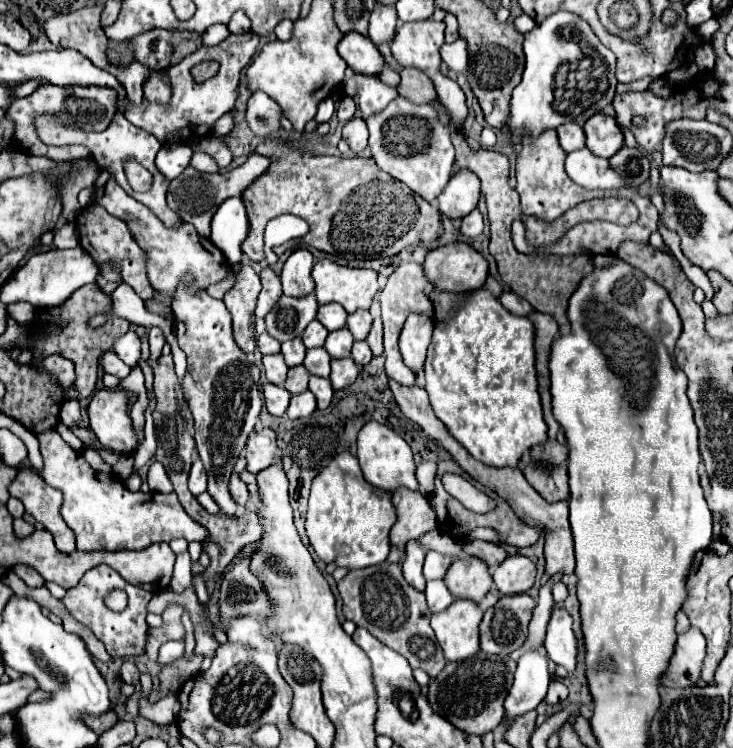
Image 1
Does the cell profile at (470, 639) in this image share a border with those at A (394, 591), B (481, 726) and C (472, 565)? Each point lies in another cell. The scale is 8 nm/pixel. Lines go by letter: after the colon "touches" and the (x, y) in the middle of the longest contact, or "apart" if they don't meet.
A: touches (437, 640)
B: touches (462, 659)
C: touches (468, 599)

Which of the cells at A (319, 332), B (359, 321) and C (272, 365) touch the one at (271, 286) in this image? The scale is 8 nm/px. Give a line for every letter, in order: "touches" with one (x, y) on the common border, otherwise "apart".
A: apart
B: apart
C: apart

